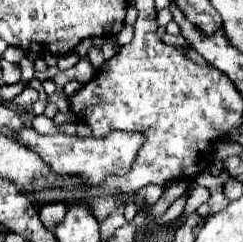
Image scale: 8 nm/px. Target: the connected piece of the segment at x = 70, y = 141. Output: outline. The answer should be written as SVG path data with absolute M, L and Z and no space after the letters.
M24 128L20 134L24 146L36 150L44 162L50 164L52 172L56 172L58 176L86 176L90 180L92 186L102 186L104 180L108 176L124 176L126 172L130 172L134 160L136 160L136 152L142 148L142 144L146 142L142 132L124 132L124 130L114 130L108 136L102 138L78 138L78 136L68 136L68 134L38 134L34 132L34 128Z

